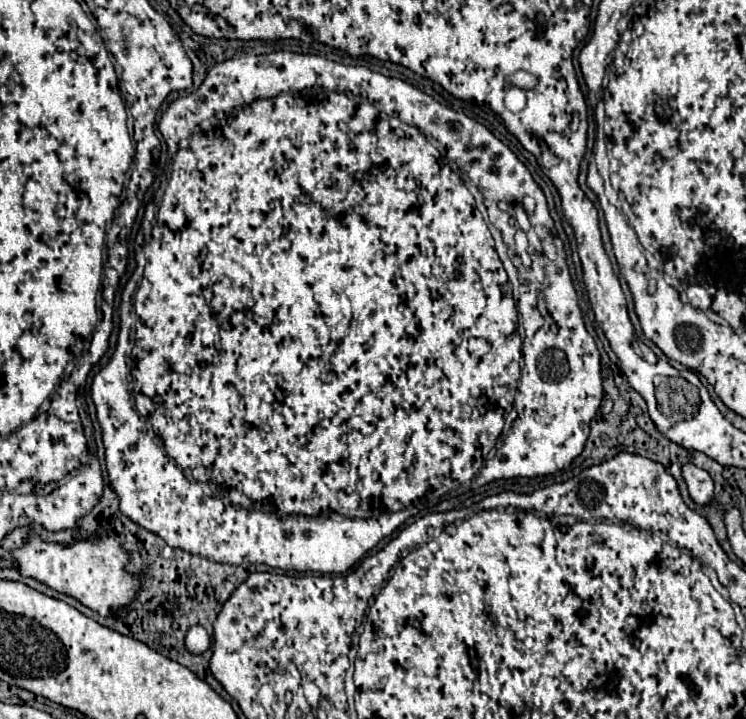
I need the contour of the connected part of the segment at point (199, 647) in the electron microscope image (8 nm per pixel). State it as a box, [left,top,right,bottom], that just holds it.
[185,627,211,655]

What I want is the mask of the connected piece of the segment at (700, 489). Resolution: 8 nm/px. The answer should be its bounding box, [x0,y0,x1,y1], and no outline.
[681,465,715,507]

